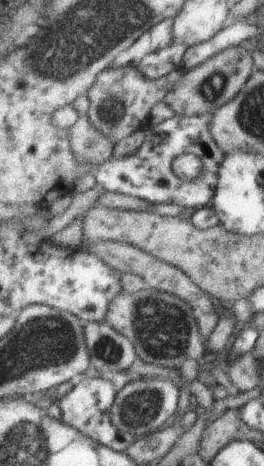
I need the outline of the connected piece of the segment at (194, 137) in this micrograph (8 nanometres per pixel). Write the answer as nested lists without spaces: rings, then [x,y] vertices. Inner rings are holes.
[[[213,112],[194,115],[187,119],[176,116],[160,123],[159,126],[148,127],[147,138],[142,145],[142,151],[138,153],[138,158],[132,159],[132,163],[130,159],[112,159],[102,167],[98,181],[102,183],[102,187],[108,187],[110,191],[136,195],[158,203],[176,203],[187,208],[189,212],[212,205],[219,186],[220,168],[227,158],[209,129],[213,117]],[[188,153],[200,155],[205,161],[204,175],[197,182],[184,181],[176,175],[173,168],[176,158]]]

